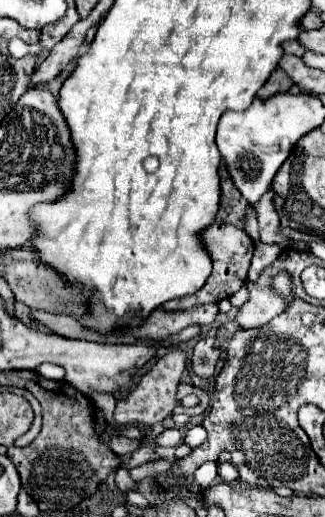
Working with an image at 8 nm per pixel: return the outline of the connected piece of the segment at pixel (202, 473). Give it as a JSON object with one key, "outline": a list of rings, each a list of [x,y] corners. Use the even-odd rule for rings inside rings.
{"outline":[[[204,463],[194,473],[194,481],[196,481],[198,487],[210,487],[210,485],[216,483],[216,479],[218,479],[218,475],[216,475],[216,463]]]}

